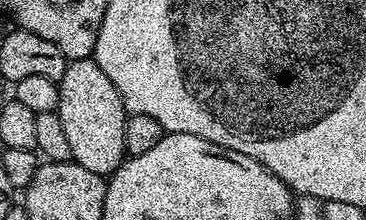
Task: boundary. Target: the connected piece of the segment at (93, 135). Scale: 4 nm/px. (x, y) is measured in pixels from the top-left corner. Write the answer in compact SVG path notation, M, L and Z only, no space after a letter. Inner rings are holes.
M89 58L71 61L58 83L60 86L60 107L58 111L62 118L62 127L66 130L66 139L70 141L72 160L86 166L86 170L94 170L94 174L105 178L111 176L126 159L124 150L126 113L118 90L114 90L114 82L110 82L110 78L106 78L102 66L98 66L95 59Z

